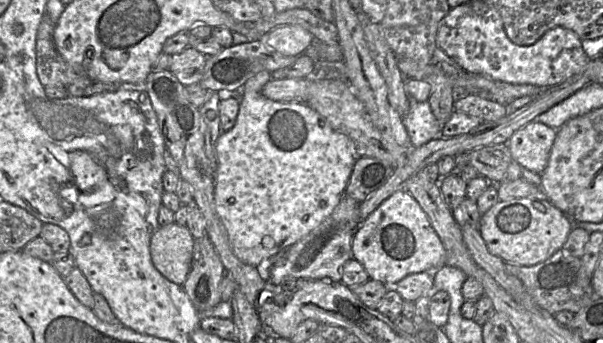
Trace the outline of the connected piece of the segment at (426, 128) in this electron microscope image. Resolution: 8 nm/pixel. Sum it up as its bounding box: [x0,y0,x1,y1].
[402,99,443,147]

